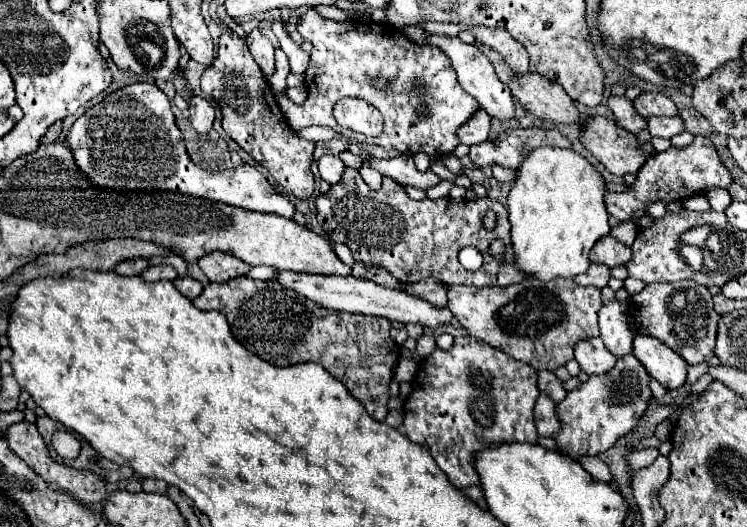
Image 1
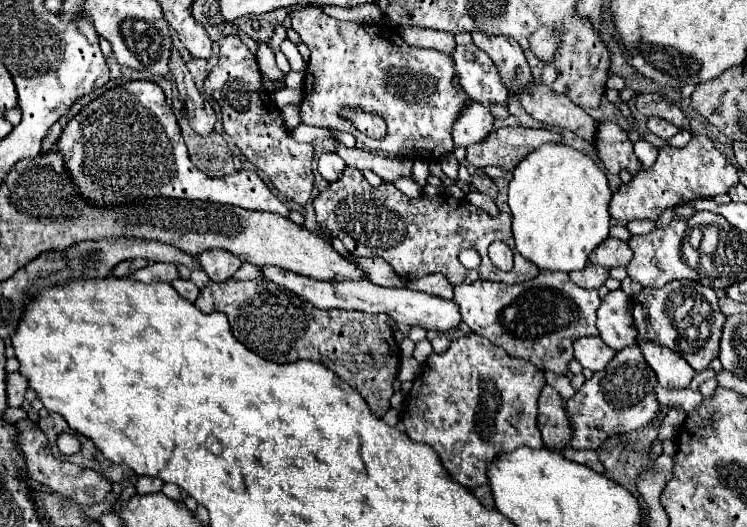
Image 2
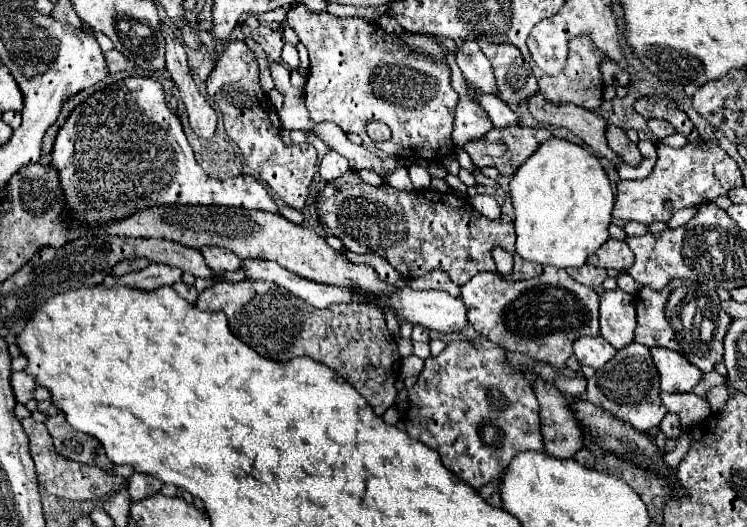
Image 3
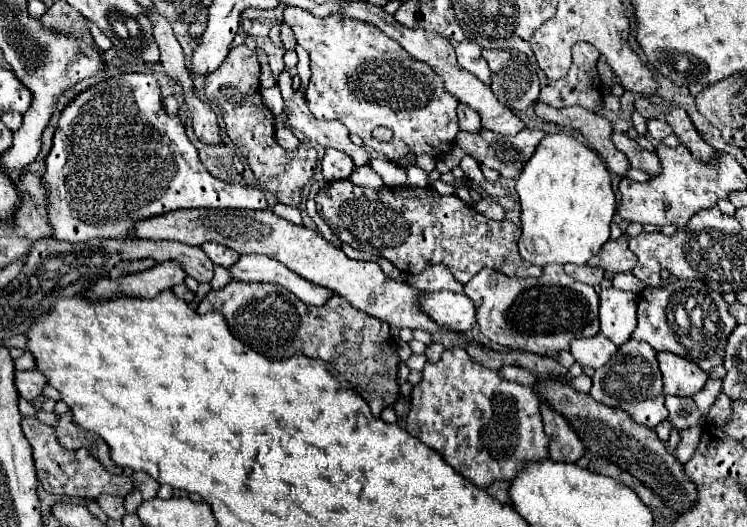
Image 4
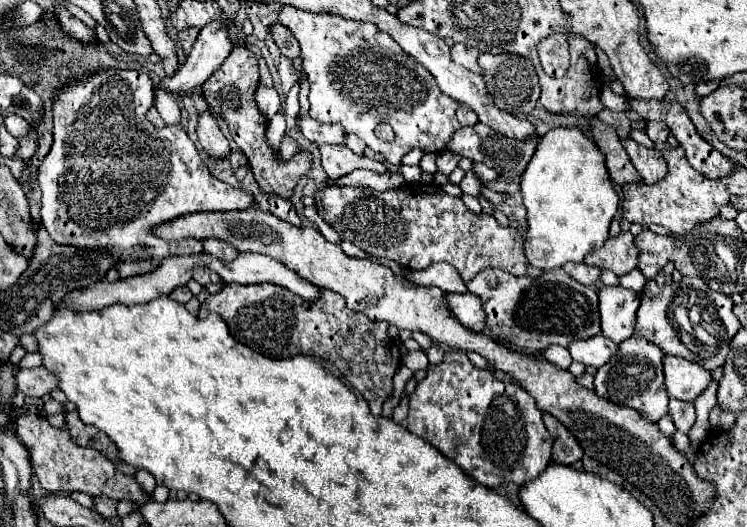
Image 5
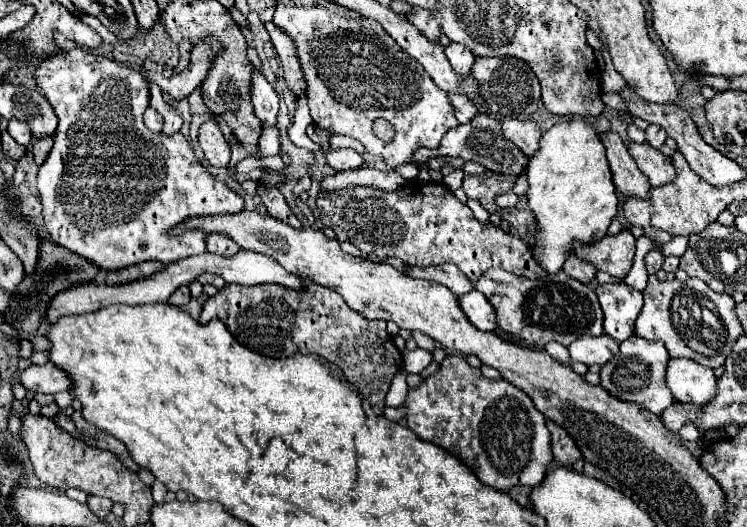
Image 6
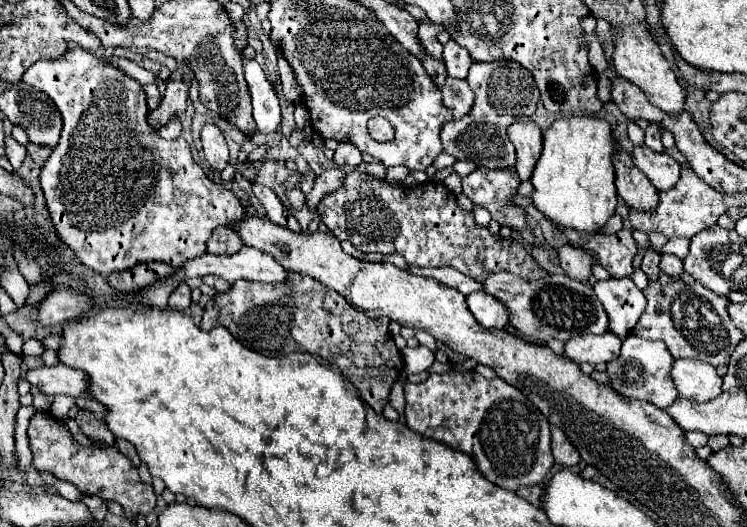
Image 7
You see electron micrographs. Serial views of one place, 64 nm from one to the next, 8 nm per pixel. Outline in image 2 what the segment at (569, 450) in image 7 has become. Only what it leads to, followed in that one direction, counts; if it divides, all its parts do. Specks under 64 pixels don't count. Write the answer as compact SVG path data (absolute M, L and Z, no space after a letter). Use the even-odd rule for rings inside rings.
M544 384L538 398L538 428L546 448L554 452L562 452L564 448L568 448L568 436L572 436L572 428L568 428L564 398L548 384Z

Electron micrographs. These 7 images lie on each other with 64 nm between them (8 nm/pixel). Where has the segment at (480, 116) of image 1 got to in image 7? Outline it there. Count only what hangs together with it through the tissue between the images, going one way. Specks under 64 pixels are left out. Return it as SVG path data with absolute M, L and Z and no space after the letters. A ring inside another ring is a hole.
M448 76L448 84L444 84L442 88L442 100L444 100L444 106L454 114L454 118L462 118L464 114L470 112L474 94L464 80Z

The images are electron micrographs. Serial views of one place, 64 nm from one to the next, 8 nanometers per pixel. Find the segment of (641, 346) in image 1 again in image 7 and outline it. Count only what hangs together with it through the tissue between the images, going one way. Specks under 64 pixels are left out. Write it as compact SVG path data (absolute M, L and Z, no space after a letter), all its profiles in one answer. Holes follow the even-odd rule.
M676 360L672 378L680 396L694 402L708 402L722 392L722 378L716 368L700 360Z

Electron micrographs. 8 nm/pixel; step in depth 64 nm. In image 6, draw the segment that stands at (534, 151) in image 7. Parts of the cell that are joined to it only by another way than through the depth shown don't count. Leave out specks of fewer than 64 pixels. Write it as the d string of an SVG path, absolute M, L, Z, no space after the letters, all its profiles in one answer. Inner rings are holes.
M506 118L506 120L502 120L502 130L504 130L504 136L510 142L514 142L528 160L532 154L538 152L538 142L542 138L542 130L538 128L536 122Z

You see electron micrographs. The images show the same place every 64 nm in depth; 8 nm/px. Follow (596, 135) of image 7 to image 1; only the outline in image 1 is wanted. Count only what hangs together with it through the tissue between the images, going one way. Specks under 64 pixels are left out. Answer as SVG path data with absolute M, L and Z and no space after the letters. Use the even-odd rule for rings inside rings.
M554 146L530 152L516 170L516 180L508 194L516 266L542 282L582 274L590 266L588 254L594 244L610 232L604 196L604 176L578 152Z

